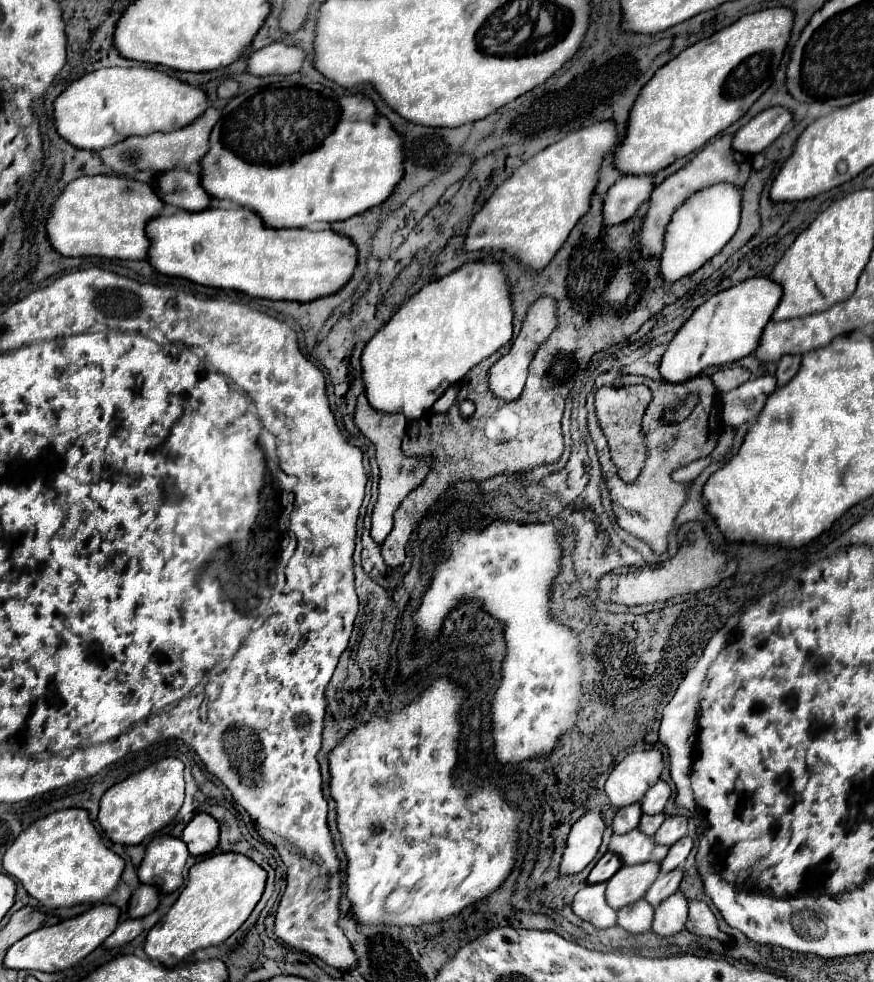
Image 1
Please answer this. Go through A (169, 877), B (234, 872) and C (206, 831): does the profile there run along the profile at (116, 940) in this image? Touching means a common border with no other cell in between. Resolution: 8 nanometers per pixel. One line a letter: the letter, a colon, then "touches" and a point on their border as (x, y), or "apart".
A: apart
B: touches (152, 926)
C: apart

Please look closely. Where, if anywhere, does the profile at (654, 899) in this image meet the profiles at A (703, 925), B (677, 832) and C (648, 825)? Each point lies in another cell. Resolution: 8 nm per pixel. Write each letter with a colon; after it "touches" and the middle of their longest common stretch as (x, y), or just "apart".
A: apart
B: apart
C: apart

